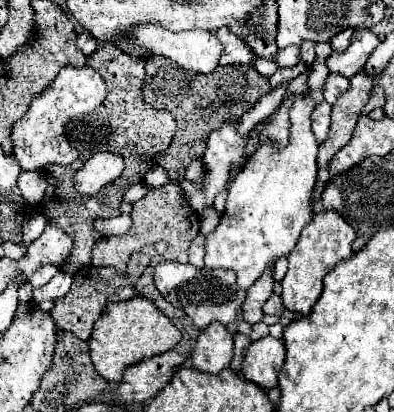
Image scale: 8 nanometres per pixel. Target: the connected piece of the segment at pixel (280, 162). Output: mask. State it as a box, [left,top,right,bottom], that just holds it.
[206,94,320,290]

